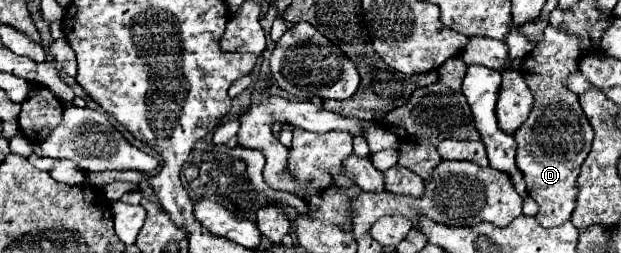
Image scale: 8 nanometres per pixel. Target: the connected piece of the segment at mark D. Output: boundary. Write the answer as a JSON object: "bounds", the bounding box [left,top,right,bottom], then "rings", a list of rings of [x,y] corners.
{"bounds":[514,26,594,228],"rings":[[[548,26],[538,46],[526,56],[524,68],[520,68],[520,74],[534,94],[534,108],[514,134],[518,142],[516,166],[524,176],[528,196],[540,206],[536,220],[544,228],[554,228],[570,220],[576,206],[576,178],[594,140],[594,130],[578,104],[578,96],[564,88],[564,80],[578,70],[580,56],[576,38]]]}

